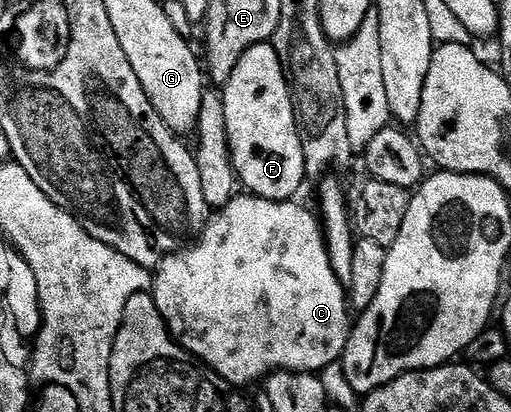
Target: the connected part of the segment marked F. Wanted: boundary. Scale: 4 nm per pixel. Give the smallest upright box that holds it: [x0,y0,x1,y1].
[223,43,307,203]

